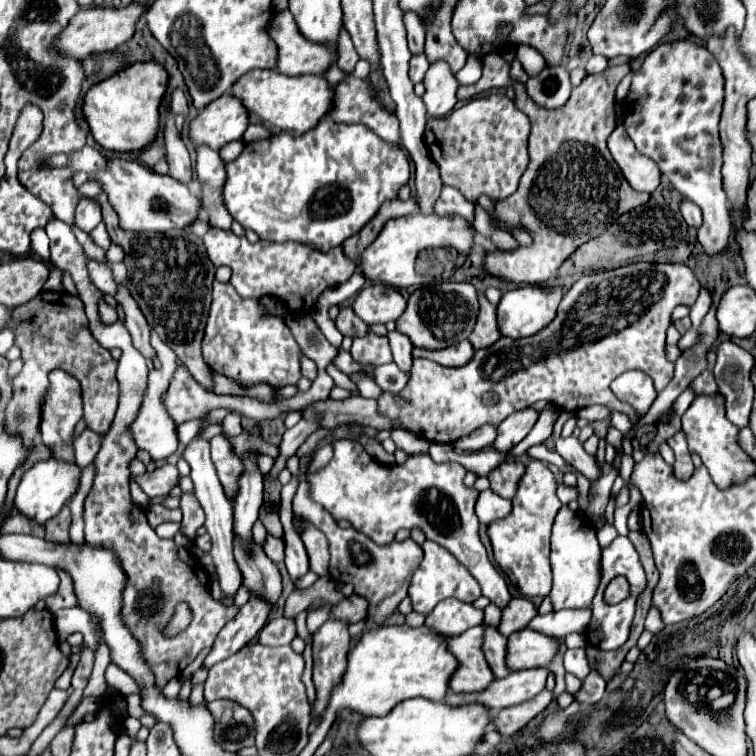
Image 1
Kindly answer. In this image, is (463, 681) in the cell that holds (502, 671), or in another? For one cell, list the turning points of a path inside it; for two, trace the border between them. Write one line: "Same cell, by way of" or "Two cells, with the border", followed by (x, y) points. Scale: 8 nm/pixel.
Two cells, with the border (484, 626), (483, 651), (485, 652), (487, 663), (489, 663), (489, 667), (491, 667), (491, 671), (493, 671), (493, 675), (496, 678)

